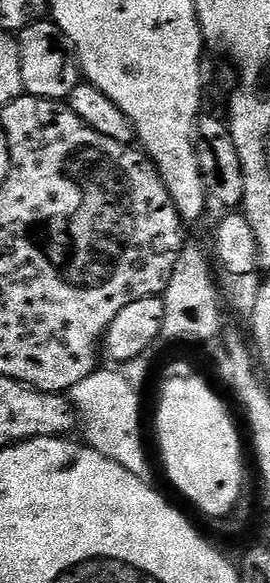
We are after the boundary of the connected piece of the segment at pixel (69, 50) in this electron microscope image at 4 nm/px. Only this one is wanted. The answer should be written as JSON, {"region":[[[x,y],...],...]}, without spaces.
{"region":[[[49,18],[35,20],[20,29],[16,42],[25,92],[48,100],[68,101],[75,86],[82,83],[83,73],[81,63],[77,61],[77,51],[61,27]]]}

